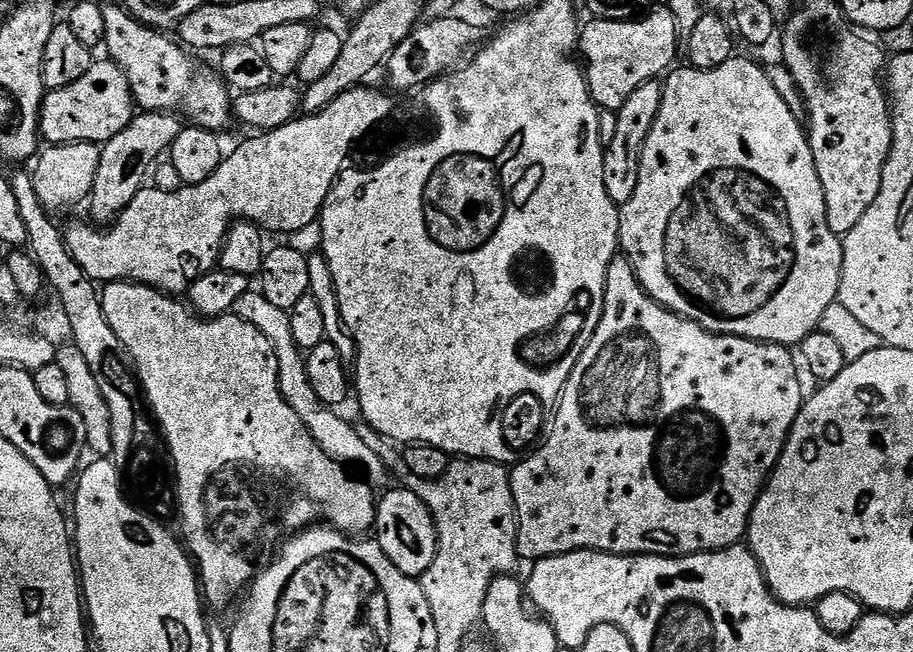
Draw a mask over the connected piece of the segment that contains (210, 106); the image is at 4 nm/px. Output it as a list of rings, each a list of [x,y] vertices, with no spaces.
[[[104,4],[106,38],[103,47],[108,48],[107,55],[112,63],[126,74],[135,107],[146,112],[188,115],[195,127],[223,133],[223,128],[234,120],[233,97],[224,77],[215,67],[199,64],[196,61],[199,59],[189,49],[168,37],[171,35],[141,24],[127,8],[116,4]]]

